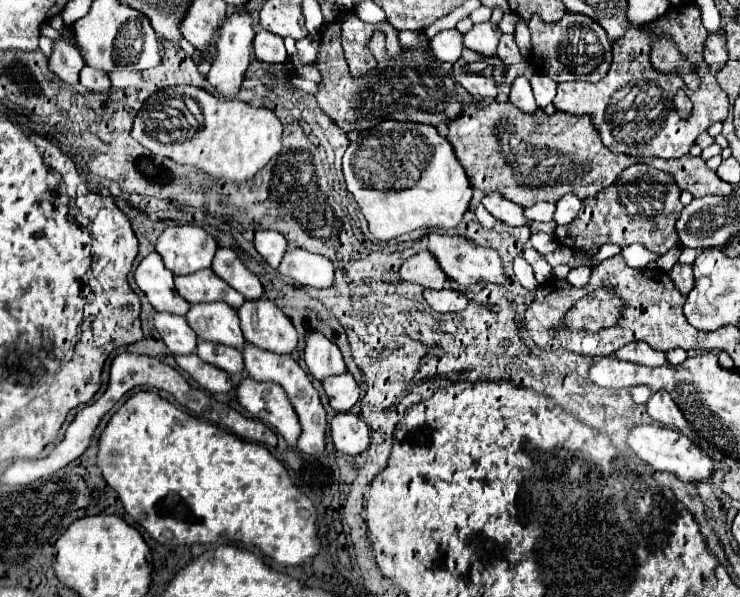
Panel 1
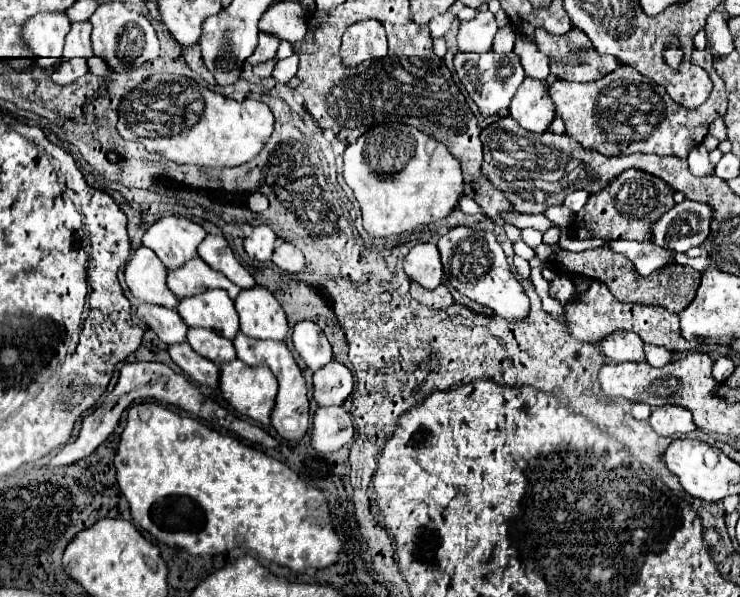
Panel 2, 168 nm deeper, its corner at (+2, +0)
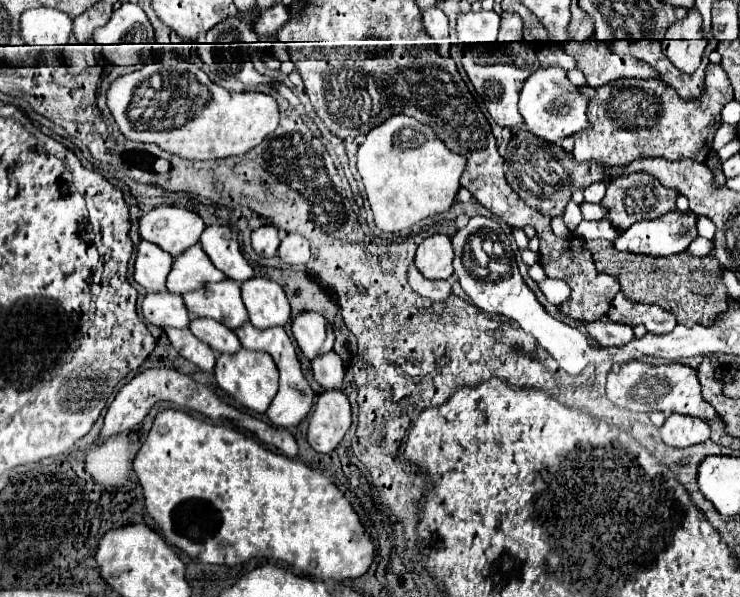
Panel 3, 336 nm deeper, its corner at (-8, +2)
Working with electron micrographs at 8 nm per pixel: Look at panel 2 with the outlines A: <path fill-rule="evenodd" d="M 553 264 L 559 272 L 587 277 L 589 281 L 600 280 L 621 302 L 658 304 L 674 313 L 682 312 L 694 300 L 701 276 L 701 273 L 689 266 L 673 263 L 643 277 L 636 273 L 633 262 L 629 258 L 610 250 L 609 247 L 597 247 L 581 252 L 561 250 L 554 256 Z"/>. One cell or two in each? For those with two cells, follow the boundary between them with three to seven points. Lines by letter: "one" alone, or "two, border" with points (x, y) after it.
A: one

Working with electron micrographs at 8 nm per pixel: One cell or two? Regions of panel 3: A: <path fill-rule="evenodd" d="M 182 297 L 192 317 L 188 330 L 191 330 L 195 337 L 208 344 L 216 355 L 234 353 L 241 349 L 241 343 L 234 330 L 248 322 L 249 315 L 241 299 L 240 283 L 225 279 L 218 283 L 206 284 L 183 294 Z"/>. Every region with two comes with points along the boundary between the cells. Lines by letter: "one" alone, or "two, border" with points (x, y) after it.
A: two, border (192, 317), (210, 317), (233, 330)

